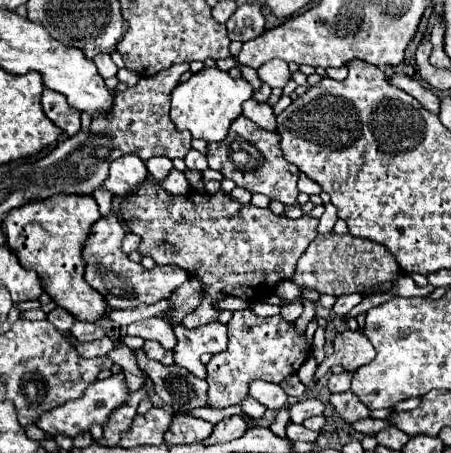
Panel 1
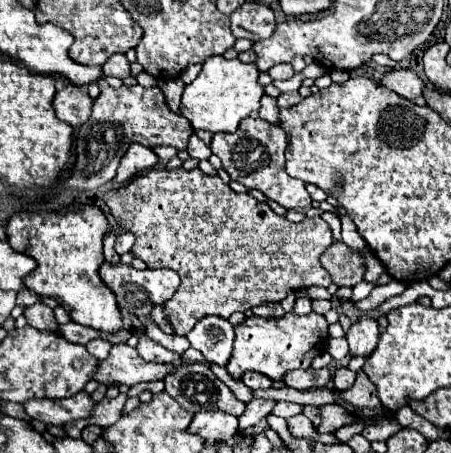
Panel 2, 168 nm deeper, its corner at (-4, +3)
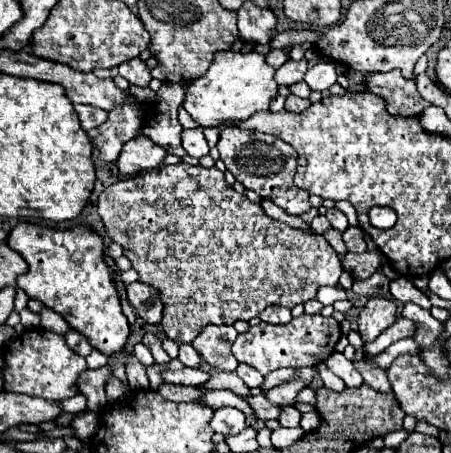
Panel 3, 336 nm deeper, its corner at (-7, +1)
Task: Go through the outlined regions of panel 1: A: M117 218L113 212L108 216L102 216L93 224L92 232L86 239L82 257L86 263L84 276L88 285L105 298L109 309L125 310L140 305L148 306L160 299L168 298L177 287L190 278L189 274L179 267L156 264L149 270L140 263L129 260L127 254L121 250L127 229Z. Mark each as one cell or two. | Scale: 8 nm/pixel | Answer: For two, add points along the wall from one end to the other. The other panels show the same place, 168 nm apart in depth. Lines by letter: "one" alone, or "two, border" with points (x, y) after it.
A: one

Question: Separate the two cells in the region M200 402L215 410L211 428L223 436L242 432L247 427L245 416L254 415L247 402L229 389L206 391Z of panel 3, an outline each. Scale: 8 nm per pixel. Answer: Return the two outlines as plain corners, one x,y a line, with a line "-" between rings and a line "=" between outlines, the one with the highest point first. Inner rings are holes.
229,389
206,391
200,402
203,403
203,405
213,408
215,411
218,410
218,408
233,407
243,411
246,417
254,415
254,412
251,407
248,406
247,402
240,396
236,396
236,394
=
233,407
218,408
211,420
212,430
223,436
239,434
246,427
245,414

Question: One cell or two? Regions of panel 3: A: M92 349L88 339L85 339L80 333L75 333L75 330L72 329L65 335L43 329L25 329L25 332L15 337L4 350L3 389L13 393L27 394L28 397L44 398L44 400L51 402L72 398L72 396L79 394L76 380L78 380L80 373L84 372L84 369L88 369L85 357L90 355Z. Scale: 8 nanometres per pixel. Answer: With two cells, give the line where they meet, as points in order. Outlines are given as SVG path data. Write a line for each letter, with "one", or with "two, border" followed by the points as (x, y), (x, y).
A: two, border (64, 335), (65, 342), (84, 357)

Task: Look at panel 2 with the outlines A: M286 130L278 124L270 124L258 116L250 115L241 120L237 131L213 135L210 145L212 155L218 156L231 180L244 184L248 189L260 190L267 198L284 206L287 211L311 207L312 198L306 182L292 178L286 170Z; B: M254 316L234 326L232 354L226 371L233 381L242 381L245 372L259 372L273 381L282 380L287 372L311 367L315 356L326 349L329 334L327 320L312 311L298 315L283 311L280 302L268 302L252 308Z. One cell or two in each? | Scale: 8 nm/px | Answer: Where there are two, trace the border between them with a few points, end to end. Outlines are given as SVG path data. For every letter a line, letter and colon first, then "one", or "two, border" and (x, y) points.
A: one
B: two, border (285, 314), (272, 317), (254, 315)

